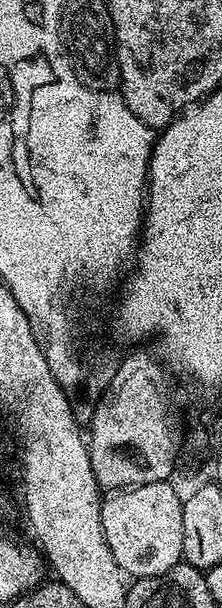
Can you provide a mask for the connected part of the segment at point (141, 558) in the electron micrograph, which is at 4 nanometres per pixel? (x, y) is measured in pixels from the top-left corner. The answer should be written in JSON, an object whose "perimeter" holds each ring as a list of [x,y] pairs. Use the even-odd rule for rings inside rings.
{"perimeter":[[[159,481],[158,483],[146,483],[145,485],[133,485],[131,489],[122,489],[113,492],[111,495],[103,498],[100,506],[100,514],[102,515],[102,531],[106,535],[108,540],[108,546],[110,551],[114,555],[114,559],[118,563],[118,567],[129,578],[143,579],[145,577],[160,577],[166,571],[170,571],[175,565],[181,564],[184,552],[182,551],[182,511],[184,510],[184,502],[181,494],[176,494],[176,489],[172,486],[172,483],[168,481]]]}

